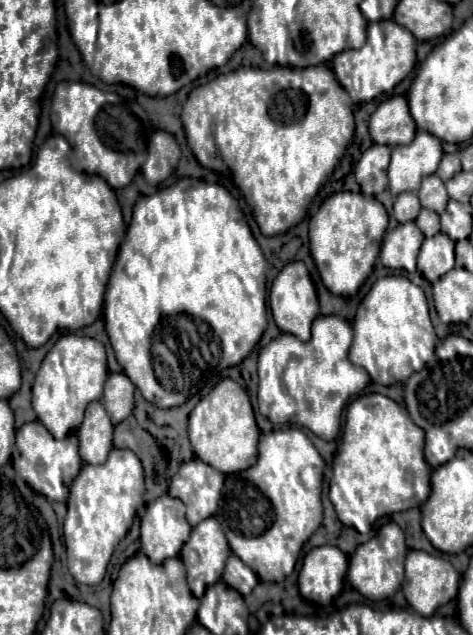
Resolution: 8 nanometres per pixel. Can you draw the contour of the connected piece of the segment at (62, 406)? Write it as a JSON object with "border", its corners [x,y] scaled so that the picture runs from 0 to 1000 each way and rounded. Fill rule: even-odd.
{"border":[[[161,526],[131,529],[97,557],[68,608],[68,643],[80,661],[110,680],[110,687],[118,687],[118,693],[161,680],[178,661],[178,643],[195,630],[211,630],[224,595],[228,576],[216,539]]]}

